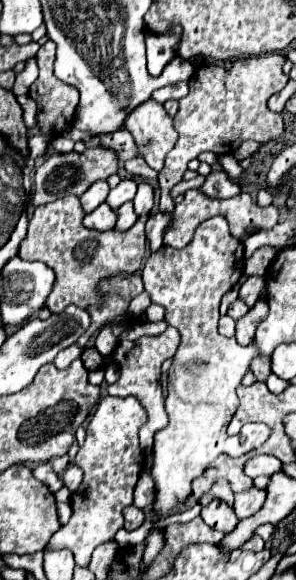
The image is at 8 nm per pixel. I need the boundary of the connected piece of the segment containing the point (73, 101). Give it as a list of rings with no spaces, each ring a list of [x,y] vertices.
[[[46,41],[38,53],[36,63],[40,69],[38,79],[32,83],[28,95],[38,105],[38,127],[42,131],[56,131],[62,133],[70,127],[72,115],[78,107],[78,91],[76,87],[60,81],[54,71],[54,51],[56,45],[52,41]]]

